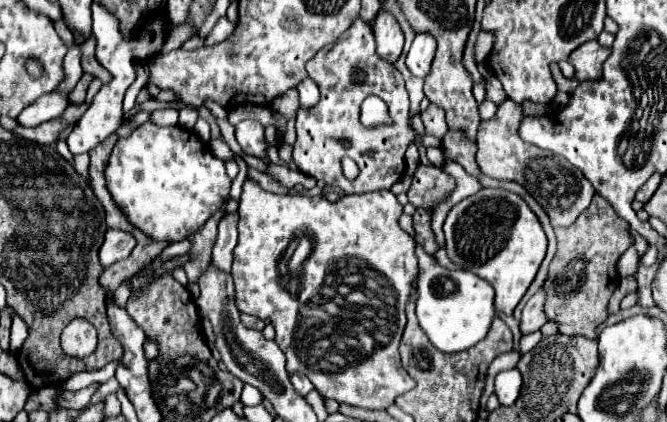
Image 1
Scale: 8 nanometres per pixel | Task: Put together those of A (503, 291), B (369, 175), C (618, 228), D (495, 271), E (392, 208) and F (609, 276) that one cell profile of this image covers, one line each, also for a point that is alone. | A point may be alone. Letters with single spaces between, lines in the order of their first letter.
A D
B
C F
E

